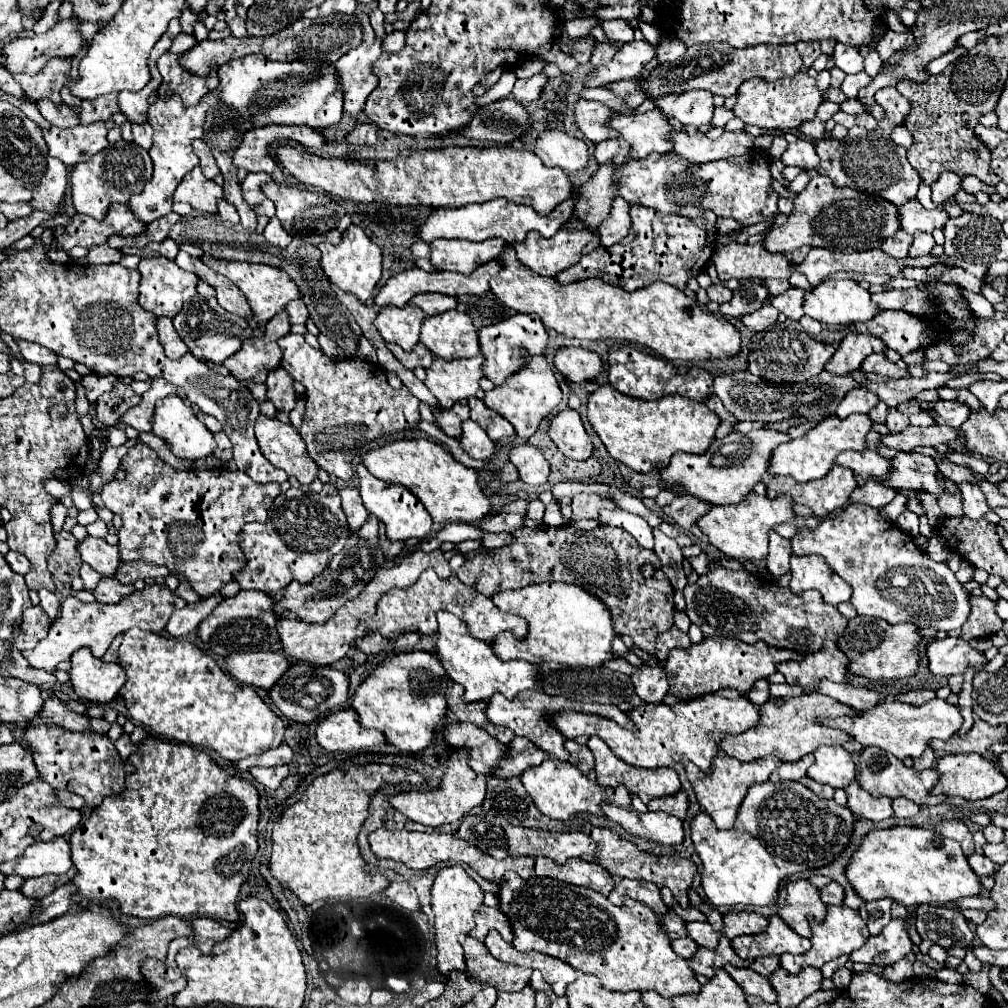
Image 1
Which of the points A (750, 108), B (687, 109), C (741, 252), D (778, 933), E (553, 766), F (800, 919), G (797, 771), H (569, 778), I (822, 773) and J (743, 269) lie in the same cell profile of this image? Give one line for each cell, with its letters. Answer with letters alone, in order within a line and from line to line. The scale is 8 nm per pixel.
A
B
C J
D
E H
F
G
I

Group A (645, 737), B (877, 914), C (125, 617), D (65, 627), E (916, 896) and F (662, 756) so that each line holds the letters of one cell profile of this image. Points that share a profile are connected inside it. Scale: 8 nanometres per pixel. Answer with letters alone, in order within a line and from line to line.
A F
B
C D
E

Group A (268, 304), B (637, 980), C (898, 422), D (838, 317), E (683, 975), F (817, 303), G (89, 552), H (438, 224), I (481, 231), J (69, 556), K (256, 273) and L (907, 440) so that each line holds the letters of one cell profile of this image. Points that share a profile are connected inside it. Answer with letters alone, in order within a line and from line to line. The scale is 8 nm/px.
A K
B E
C
D F
G
H I
J
L

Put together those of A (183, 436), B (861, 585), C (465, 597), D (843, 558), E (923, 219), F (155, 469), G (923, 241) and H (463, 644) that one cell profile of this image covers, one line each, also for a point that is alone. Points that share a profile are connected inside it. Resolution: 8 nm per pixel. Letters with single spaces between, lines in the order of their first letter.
A
B D
C
E
F
G
H

